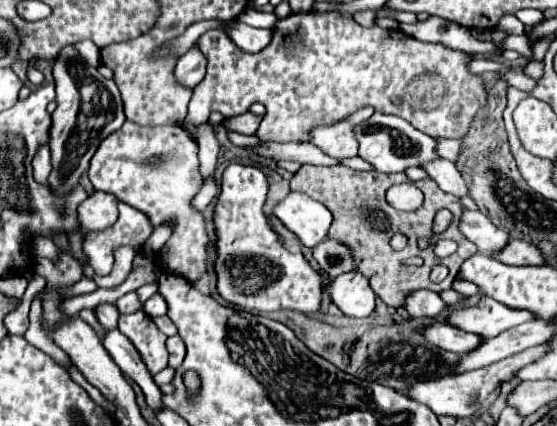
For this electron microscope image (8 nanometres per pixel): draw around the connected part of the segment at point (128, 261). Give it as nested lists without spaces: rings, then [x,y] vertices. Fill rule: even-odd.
[[[126,247],[116,249],[116,263],[114,263],[112,273],[106,275],[106,277],[98,277],[98,275],[96,275],[96,277],[94,277],[96,285],[98,285],[98,287],[112,289],[112,287],[118,287],[120,283],[124,283],[124,279],[126,279],[128,273],[130,273],[134,255],[136,255],[136,251],[126,251]]]

